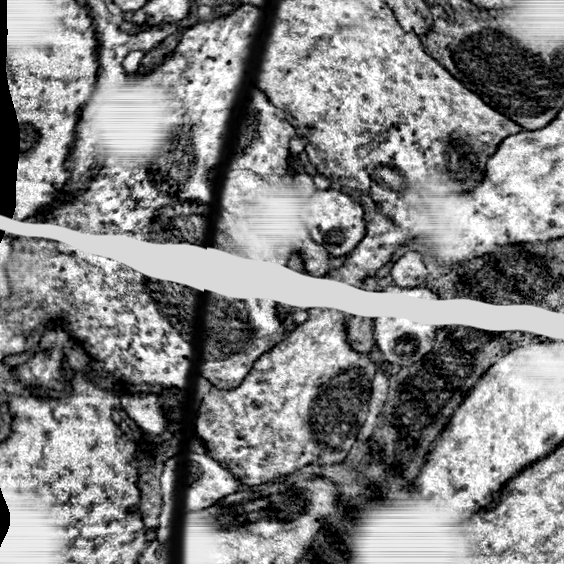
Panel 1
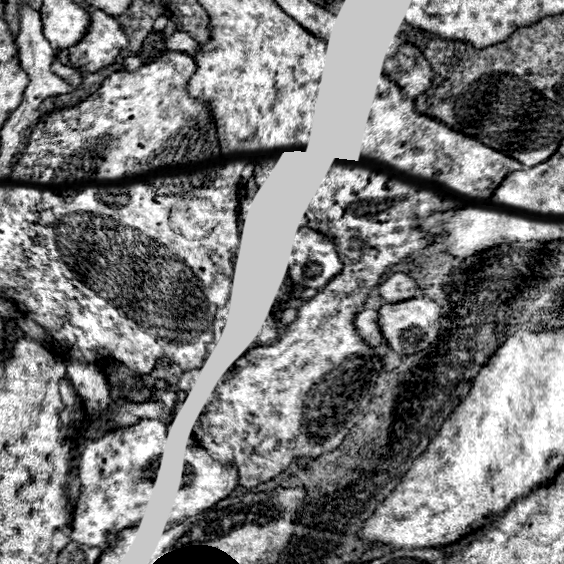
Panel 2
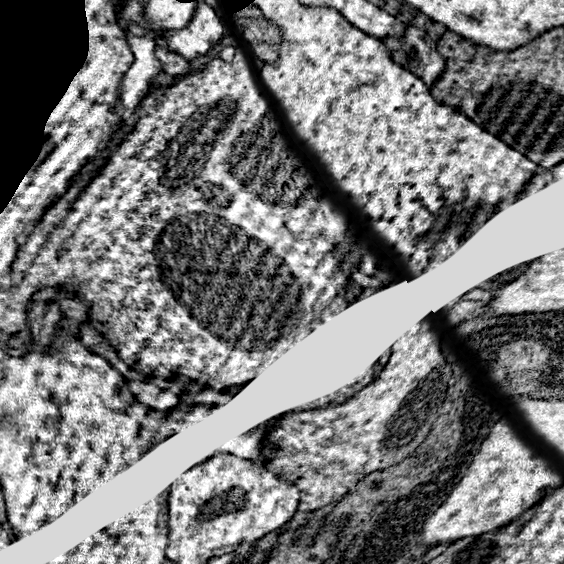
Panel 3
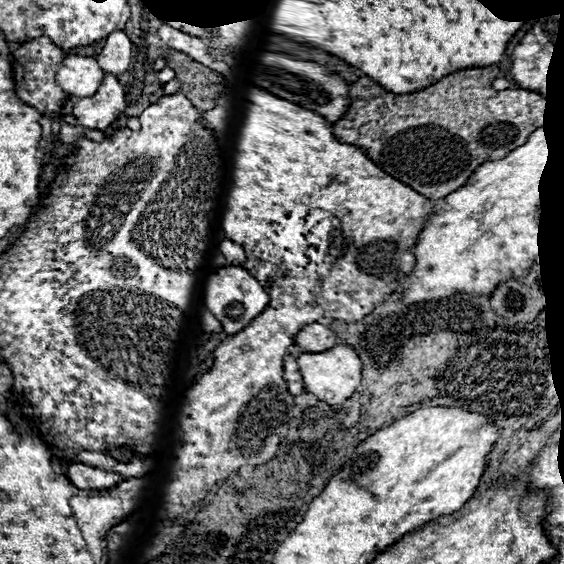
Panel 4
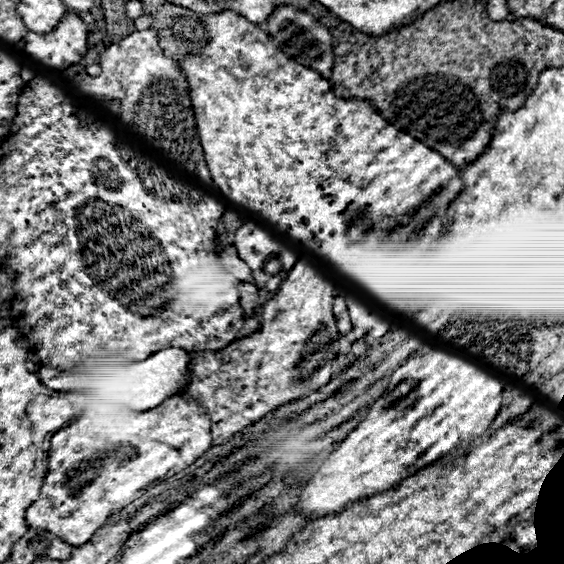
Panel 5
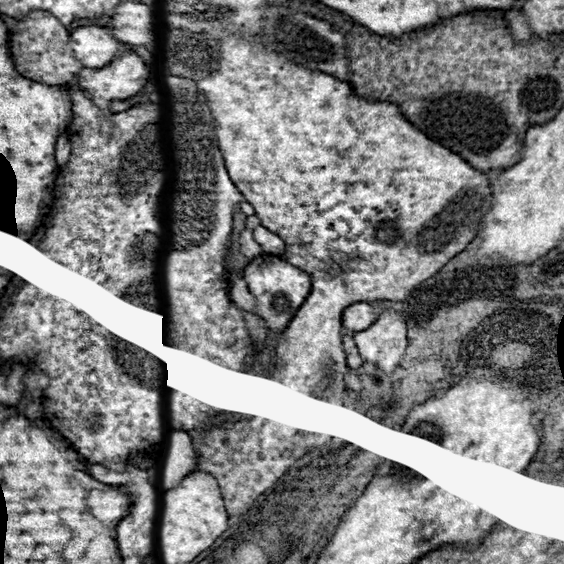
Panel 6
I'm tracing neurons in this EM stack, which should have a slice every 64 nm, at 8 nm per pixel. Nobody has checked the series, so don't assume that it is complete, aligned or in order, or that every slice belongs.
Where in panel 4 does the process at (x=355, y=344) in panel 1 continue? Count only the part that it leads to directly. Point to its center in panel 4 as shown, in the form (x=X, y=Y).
(x=292, y=372)

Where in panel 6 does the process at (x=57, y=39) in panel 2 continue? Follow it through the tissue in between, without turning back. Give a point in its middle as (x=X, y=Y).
(x=96, y=48)

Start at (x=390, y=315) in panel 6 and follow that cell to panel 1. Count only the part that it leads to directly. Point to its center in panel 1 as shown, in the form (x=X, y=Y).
(x=404, y=335)

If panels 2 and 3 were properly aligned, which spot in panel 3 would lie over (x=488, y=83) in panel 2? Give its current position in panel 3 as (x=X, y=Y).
(x=511, y=84)

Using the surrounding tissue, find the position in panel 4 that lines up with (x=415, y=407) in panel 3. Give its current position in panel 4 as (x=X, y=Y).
(x=254, y=423)

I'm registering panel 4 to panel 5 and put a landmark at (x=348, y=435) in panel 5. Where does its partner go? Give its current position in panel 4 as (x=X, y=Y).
(x=299, y=512)

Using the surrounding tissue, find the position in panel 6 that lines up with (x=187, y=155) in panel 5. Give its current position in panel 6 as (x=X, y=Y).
(x=205, y=164)

